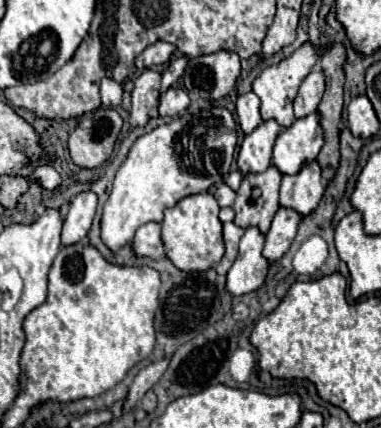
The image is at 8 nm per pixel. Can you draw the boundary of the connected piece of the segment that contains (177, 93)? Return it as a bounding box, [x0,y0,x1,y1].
[159,88,191,116]

